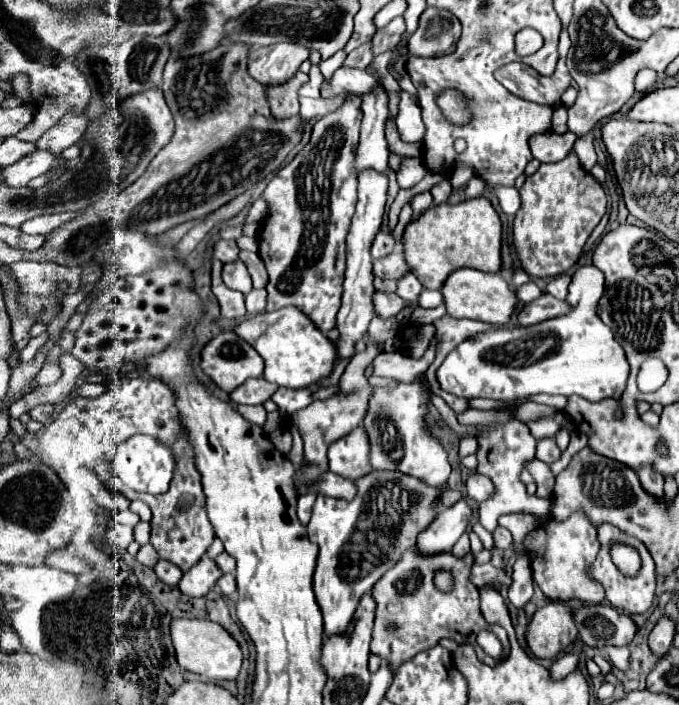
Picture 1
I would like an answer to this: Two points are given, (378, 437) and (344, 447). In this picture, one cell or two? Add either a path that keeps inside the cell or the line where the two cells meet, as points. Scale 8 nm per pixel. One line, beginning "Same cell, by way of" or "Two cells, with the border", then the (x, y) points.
Two cells, with the border (362, 425), (363, 430), (365, 430), (365, 432), (367, 433), (367, 438), (369, 439), (369, 464), (372, 466), (372, 469)

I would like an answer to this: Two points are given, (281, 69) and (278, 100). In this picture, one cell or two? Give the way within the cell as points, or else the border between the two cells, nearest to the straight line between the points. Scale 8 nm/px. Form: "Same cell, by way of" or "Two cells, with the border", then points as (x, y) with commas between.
Two cells, with the border (269, 86), (279, 85), (288, 82), (299, 71)

